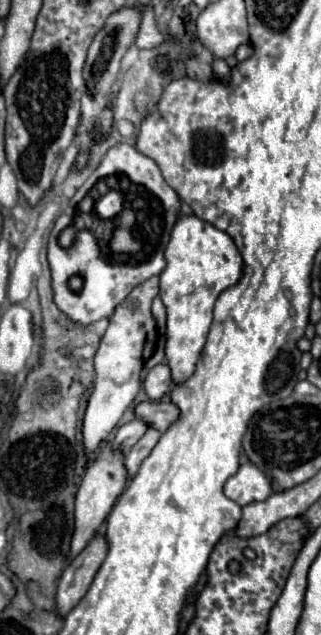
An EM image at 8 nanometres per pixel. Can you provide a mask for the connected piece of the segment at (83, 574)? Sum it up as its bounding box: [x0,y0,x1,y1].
[57,536,107,618]

